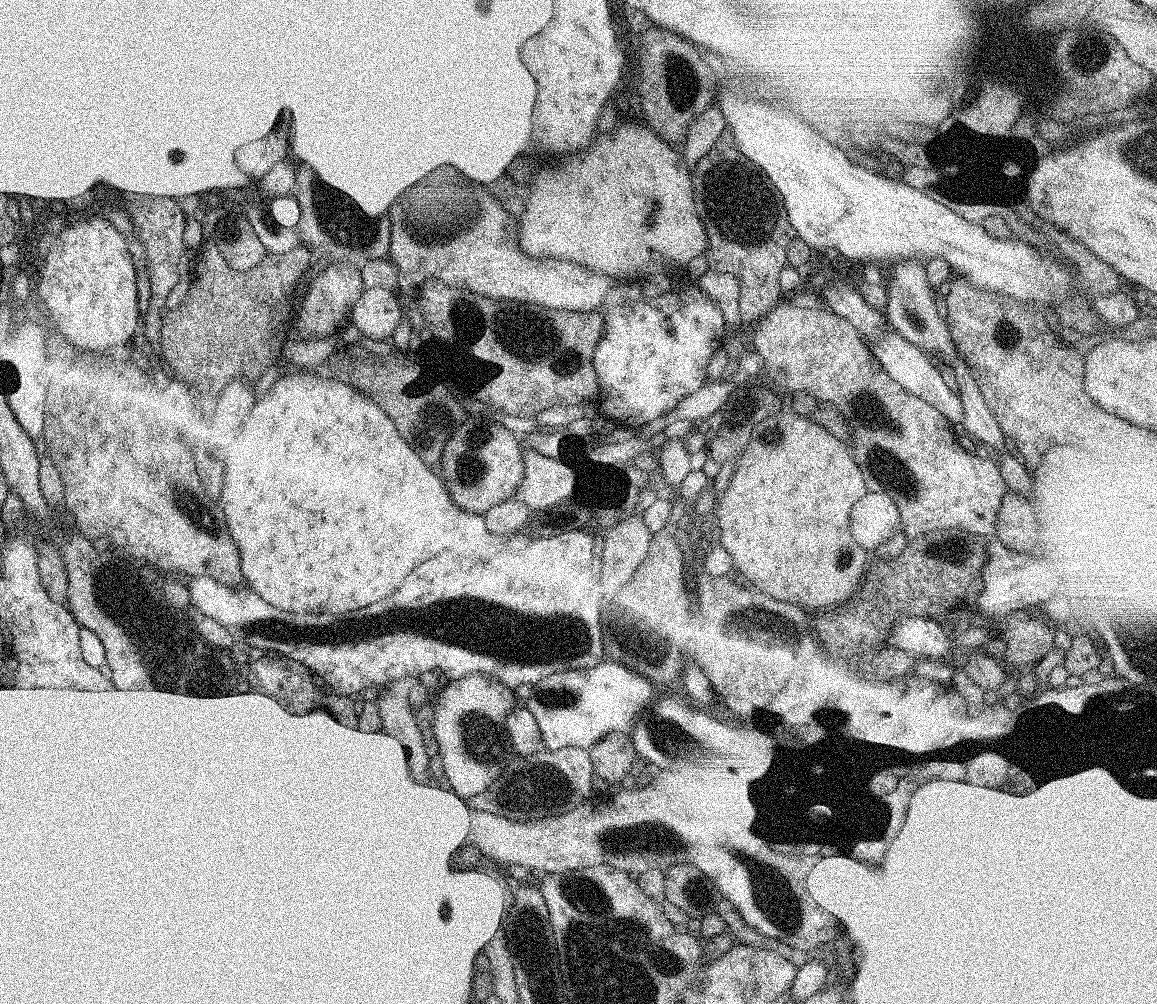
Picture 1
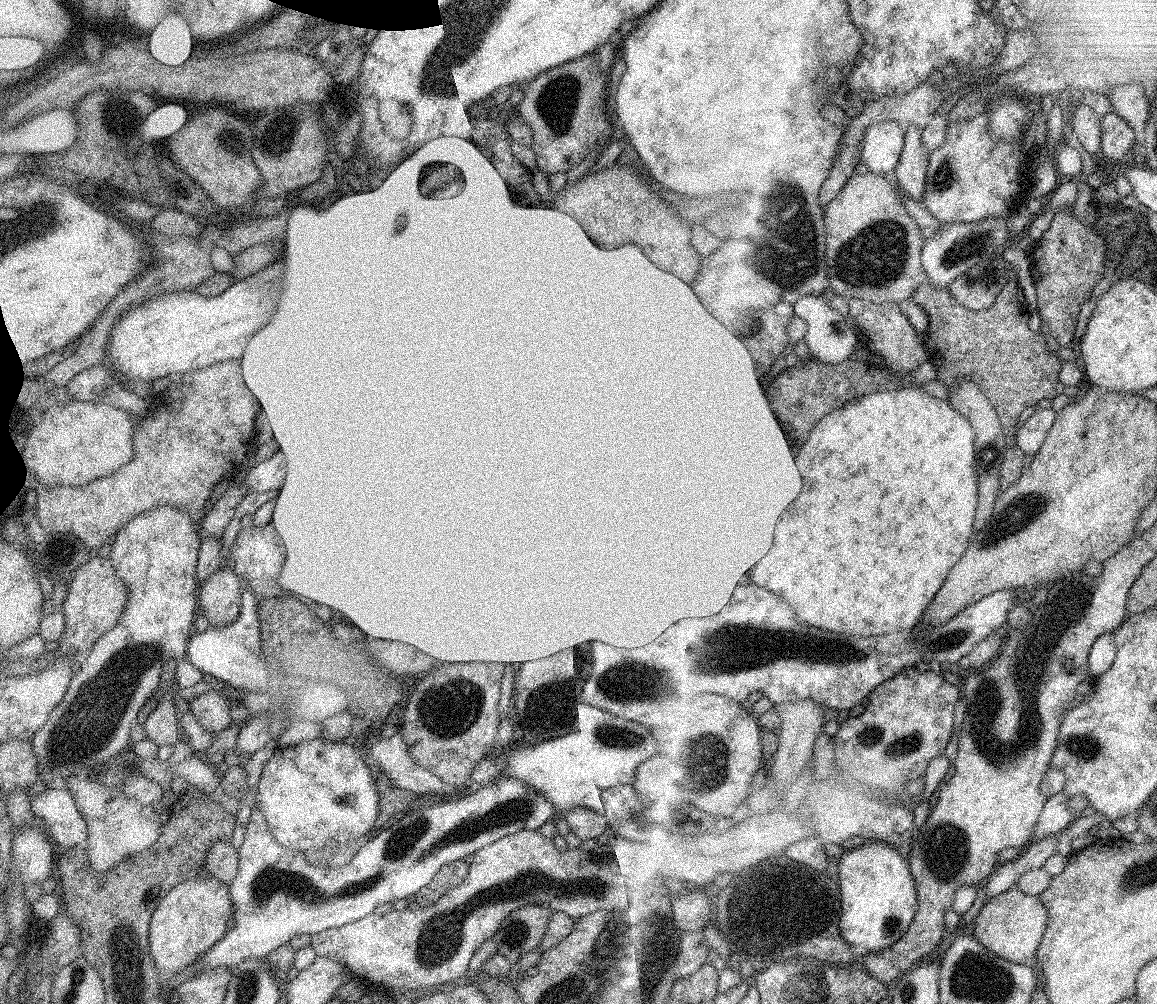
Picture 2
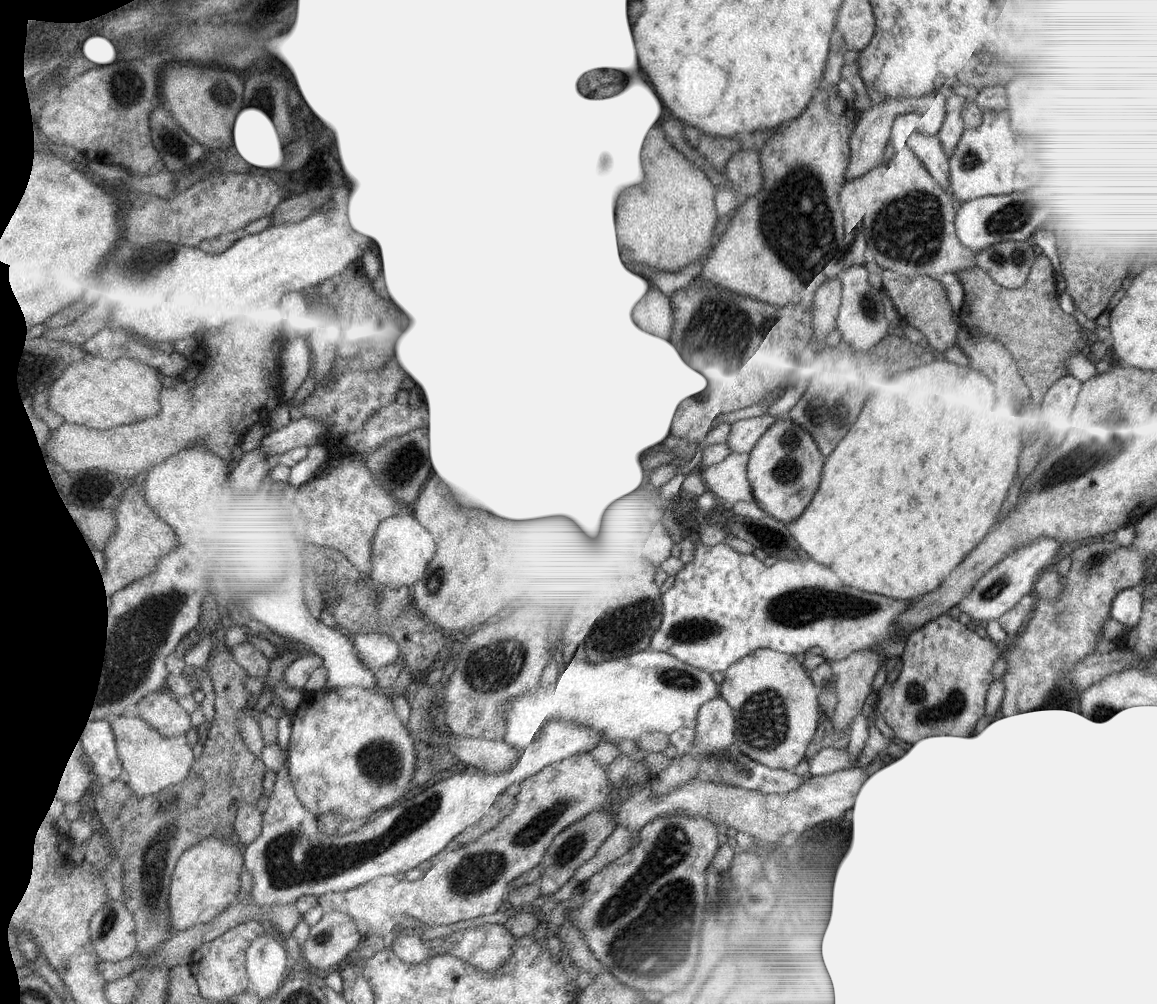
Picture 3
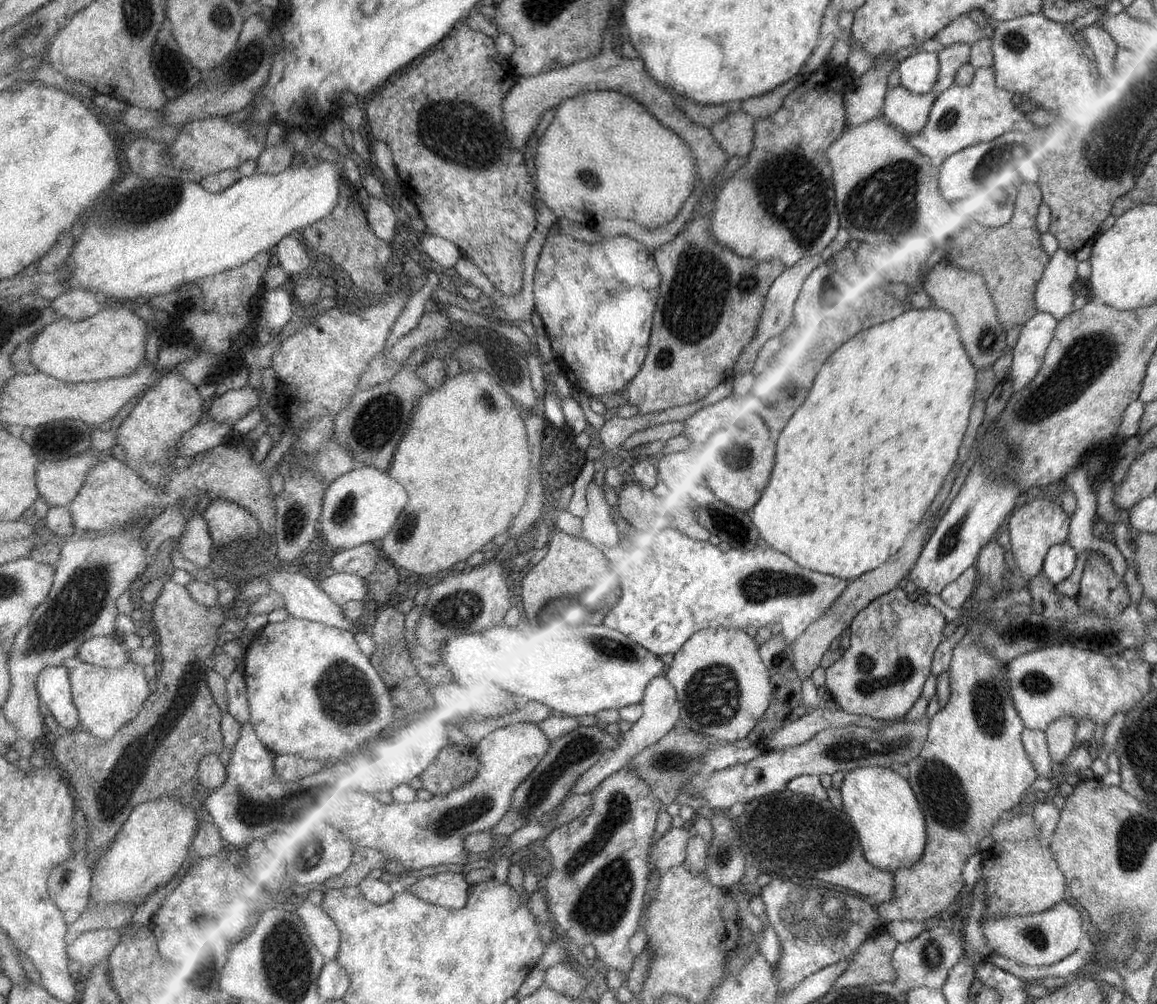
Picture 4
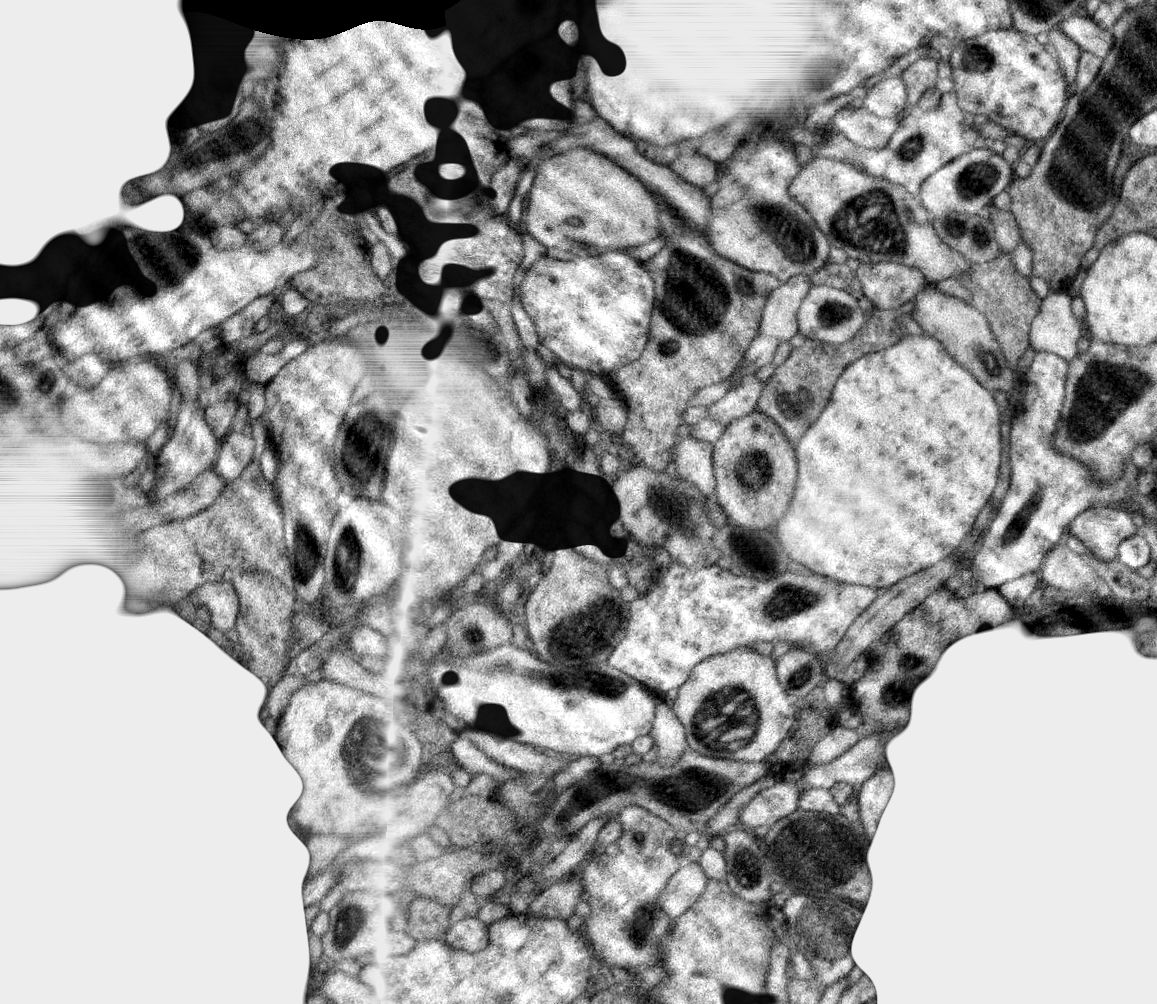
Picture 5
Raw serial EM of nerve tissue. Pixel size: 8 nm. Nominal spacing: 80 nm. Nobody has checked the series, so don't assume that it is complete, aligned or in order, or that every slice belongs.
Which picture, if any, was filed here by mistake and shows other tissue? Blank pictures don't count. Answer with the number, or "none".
none

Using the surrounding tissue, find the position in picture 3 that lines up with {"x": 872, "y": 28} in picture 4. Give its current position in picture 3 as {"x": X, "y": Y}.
{"x": 873, "y": 78}

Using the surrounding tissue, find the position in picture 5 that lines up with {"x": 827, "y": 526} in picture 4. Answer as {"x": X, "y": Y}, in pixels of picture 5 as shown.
{"x": 859, "y": 534}

